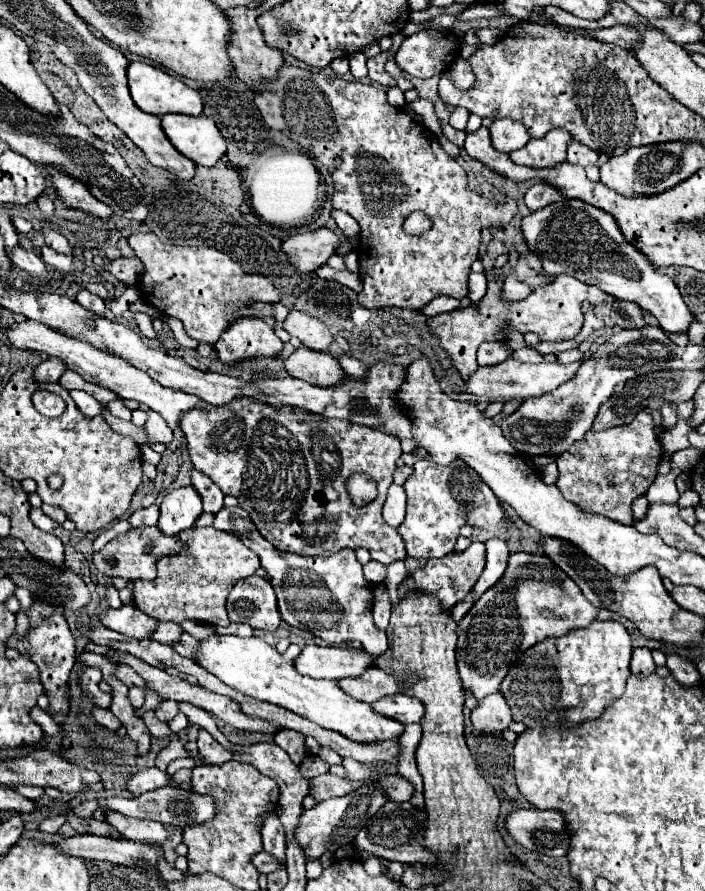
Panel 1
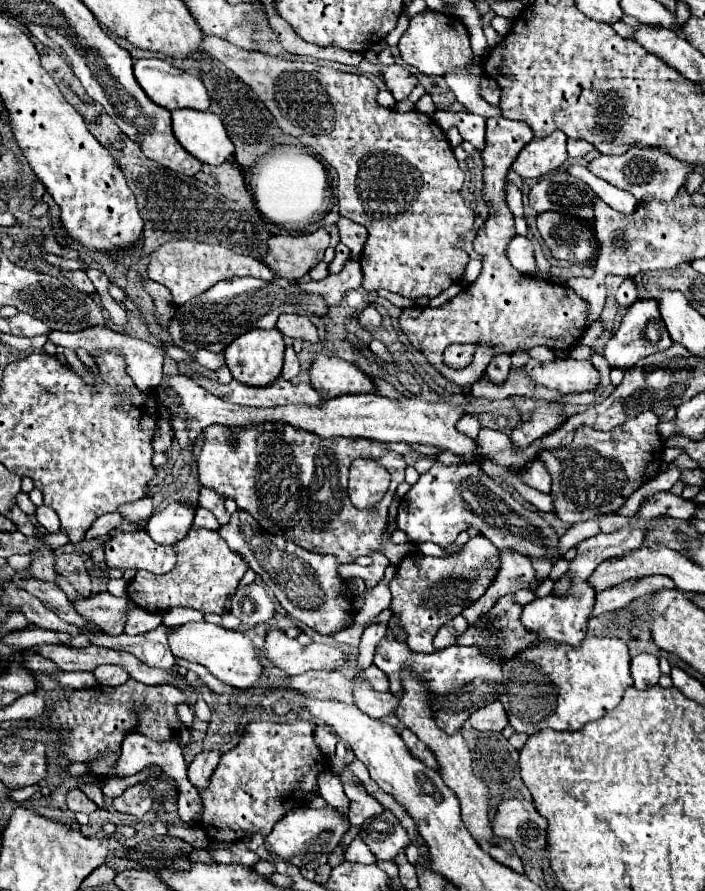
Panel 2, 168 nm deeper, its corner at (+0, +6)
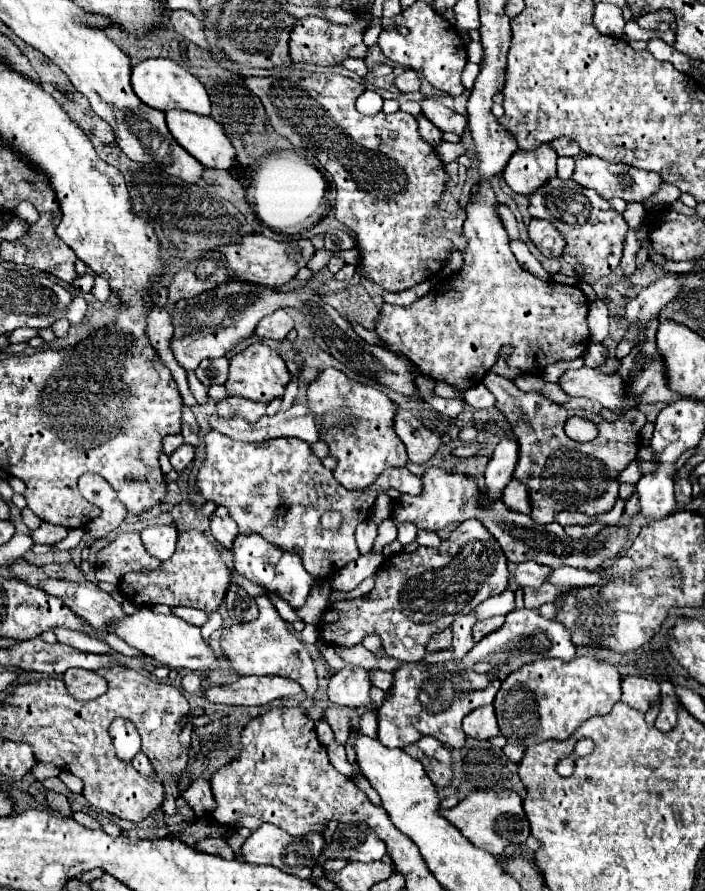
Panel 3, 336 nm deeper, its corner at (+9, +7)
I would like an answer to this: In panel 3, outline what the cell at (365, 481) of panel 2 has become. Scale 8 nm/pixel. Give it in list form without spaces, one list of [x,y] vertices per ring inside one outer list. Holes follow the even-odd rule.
[[[326,369],[308,385],[308,407],[316,415],[318,423],[322,423],[324,415],[340,409],[348,409],[348,413],[352,413],[352,425],[332,425],[332,429],[324,429],[324,425],[320,425],[320,441],[328,445],[330,455],[336,459],[332,473],[342,487],[350,491],[366,489],[384,469],[406,465],[406,447],[394,431],[396,405],[382,391],[356,383],[338,369]]]

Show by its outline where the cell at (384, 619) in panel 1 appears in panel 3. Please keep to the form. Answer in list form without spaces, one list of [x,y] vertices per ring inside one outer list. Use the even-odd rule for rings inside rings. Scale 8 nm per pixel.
[[[354,667],[354,669],[344,669],[334,677],[330,677],[326,695],[336,705],[362,707],[372,703],[368,697],[370,687],[372,685],[370,685],[368,673],[362,667]]]

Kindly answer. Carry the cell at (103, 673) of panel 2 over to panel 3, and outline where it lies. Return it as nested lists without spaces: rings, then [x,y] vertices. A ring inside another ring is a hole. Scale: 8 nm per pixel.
[[[68,669],[62,675],[62,681],[66,683],[68,693],[80,701],[96,699],[104,693],[104,689],[108,689],[104,677],[96,675],[94,671],[84,671],[84,669]]]

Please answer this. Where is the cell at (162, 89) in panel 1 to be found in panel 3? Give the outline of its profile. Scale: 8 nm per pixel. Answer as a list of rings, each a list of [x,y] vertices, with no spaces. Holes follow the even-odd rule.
[[[146,59],[138,63],[132,69],[132,87],[142,103],[150,105],[152,109],[164,113],[170,109],[182,109],[198,115],[210,115],[210,99],[204,85],[192,73],[188,73],[184,67],[170,59]]]

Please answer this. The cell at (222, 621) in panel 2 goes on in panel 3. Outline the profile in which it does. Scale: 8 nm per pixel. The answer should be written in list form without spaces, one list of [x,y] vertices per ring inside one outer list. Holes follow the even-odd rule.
[[[174,607],[172,613],[184,621],[188,621],[190,625],[196,625],[196,627],[202,627],[208,621],[208,615],[204,611],[198,611],[192,607]]]

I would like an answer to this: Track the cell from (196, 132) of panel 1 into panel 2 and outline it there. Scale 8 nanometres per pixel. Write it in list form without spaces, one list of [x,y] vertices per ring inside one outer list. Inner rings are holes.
[[[175,110],[171,120],[175,138],[197,160],[217,166],[233,154],[233,144],[217,114],[209,110]]]

